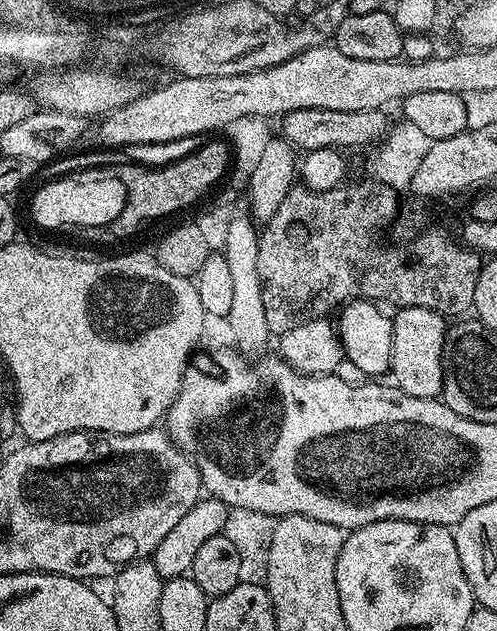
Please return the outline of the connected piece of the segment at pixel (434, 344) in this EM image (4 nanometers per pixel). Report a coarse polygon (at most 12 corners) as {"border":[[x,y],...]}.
{"border":[[425,308],[391,317],[395,387],[444,390],[445,317]]}

